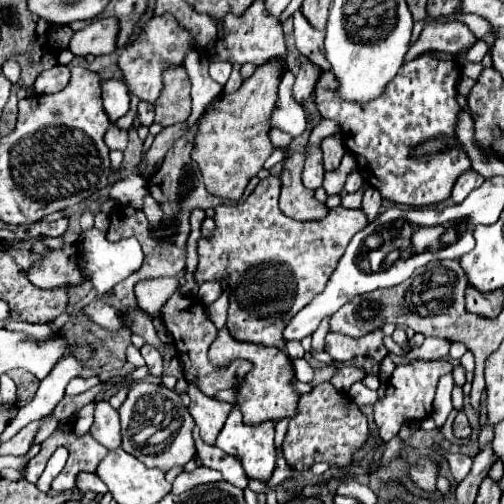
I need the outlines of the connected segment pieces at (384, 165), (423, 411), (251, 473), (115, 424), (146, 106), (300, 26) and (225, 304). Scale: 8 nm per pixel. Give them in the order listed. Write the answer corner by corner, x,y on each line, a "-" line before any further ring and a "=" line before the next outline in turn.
420,55
418,59
414,59
414,61
406,63
406,65
402,65
402,69
396,73
396,77
390,81
390,85
386,85
386,89
382,91
382,97
378,97
378,99
374,99
374,101
368,101
366,105
358,105
358,103
354,103
354,101
342,101
342,97
338,97
338,93
334,93
334,89
338,89
338,81
334,81
334,75
332,75
332,73
324,73
324,75
320,77
318,85
316,85
314,103
316,103
316,109
320,111
320,115
322,115
324,119
334,119
334,121
340,123
340,127
342,127
342,141
344,141
344,145
348,147
348,151
354,155
356,165
358,165
358,171
360,171
360,175
364,177
364,181
366,181
368,185
372,185
374,189
378,189
378,191
382,193
382,197
388,199
388,201
392,201
392,203
426,207
426,205
436,205
436,203
440,203
440,201
448,199
448,197
450,197
450,191
452,191
452,187
454,187
454,181
456,181
464,171
470,169
470,159
468,159
468,155
466,155
464,151
458,151
458,149
446,149
446,151
442,151
442,153
436,153
436,155
432,155
432,157
424,157
424,159
420,159
420,161
416,161
416,159
410,157
412,149
414,149
416,145
420,145
422,141
434,139
434,137
440,137
440,135
454,135
454,125
456,125
456,119
458,119
458,111
460,111
460,105
456,103
456,97
454,97
454,95
456,95
456,83
458,83
460,75
462,75
462,73
460,73
460,67
458,67
456,61
450,61
450,59
440,59
440,61
436,61
436,57
432,57
432,55
=
414,361
410,365
398,365
388,381
388,389
384,399
376,401
374,405
374,421
378,425
378,433
382,442
388,443
392,437
398,435
400,425
404,423
418,423
430,417
432,401
438,387
438,379
446,373
452,373
450,361
=
238,407
232,409
230,417
226,419
224,429
218,435
216,447
220,447
224,453
234,455
242,461
242,467
248,475
248,479
258,479
258,481
268,481
272,471
274,471
274,461
276,461
276,449
274,449
274,425
270,421
260,423
260,425
246,425
242,423
242,413
=
100,401
96,403
96,413
94,413
94,425
90,429
92,437
102,443
106,449
118,449
120,447
120,419
118,411
106,403
=
138,103
138,117
140,117
140,125
150,127
154,123
154,107
150,103
=
300,11
294,13
294,37
298,51
312,63
322,69
330,69
330,63
324,57
324,31
316,31
=
230,287
225,289
225,292
217,301
207,307
207,314
210,315
210,320
218,330
223,328
227,322
227,310
229,307
228,291
230,291

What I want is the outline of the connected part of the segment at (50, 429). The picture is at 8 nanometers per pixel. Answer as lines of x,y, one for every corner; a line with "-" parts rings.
44,417
42,419
42,423
40,423
40,429
38,429
38,435
36,435
36,441
34,443
42,443
44,439
48,439
54,431
56,431
56,427
58,427
58,419
56,417

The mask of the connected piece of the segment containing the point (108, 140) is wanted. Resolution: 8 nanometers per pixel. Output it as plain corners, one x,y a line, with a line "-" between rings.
114,123
108,127
106,135
104,135
104,143
110,147
110,149
120,149
124,151
126,145
128,145
128,131
124,129
118,129

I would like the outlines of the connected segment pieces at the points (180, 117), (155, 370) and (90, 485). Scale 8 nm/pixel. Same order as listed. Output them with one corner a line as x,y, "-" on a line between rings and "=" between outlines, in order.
172,67
164,71
164,91
154,103
156,123
162,127
176,125
188,119
190,115
190,79
184,67
=
144,345
140,351
142,351
142,357
146,359
146,367
148,367
150,375
162,377
162,355
160,355
160,351
152,345
=
80,473
78,479
76,479
76,487
78,487
82,493
86,493
86,491
92,491
92,493
96,493
96,495
108,493
106,483
104,483
98,475
94,475
94,473

